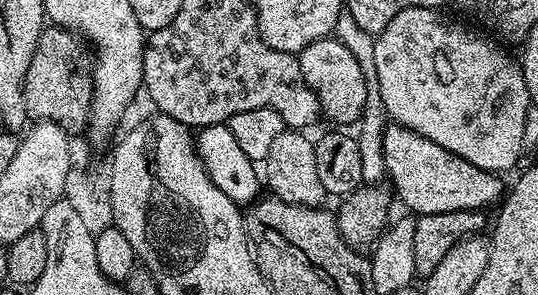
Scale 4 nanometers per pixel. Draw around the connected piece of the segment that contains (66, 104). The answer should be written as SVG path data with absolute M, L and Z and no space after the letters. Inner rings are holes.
M43 28L40 43L32 54L32 64L24 79L24 103L27 114L35 122L54 121L67 134L75 135L90 123L90 108L94 98L94 74L83 38L69 29Z

